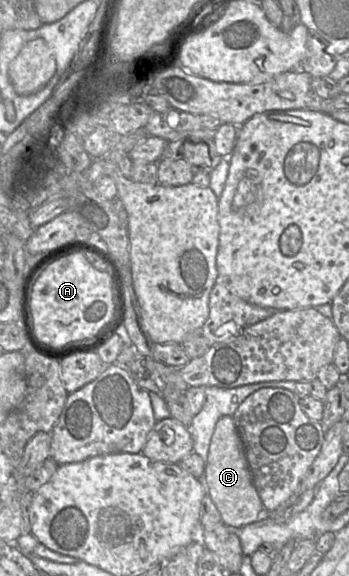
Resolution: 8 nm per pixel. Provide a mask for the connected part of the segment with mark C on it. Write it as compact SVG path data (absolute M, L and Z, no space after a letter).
M222 416L216 423L205 466L206 493L209 494L226 526L243 527L257 521L267 511L252 482L243 443L233 416Z

